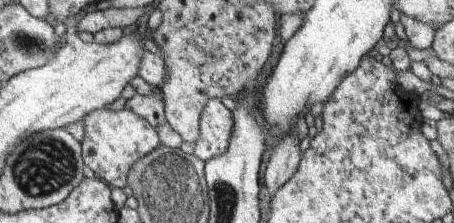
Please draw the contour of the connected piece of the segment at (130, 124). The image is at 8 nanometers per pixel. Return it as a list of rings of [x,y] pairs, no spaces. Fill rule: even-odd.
[[[104,106],[87,114],[83,119],[85,137],[81,147],[84,164],[94,170],[96,176],[108,183],[111,188],[124,188],[134,164],[161,145],[156,129],[146,122],[146,119],[126,108],[113,111]]]

